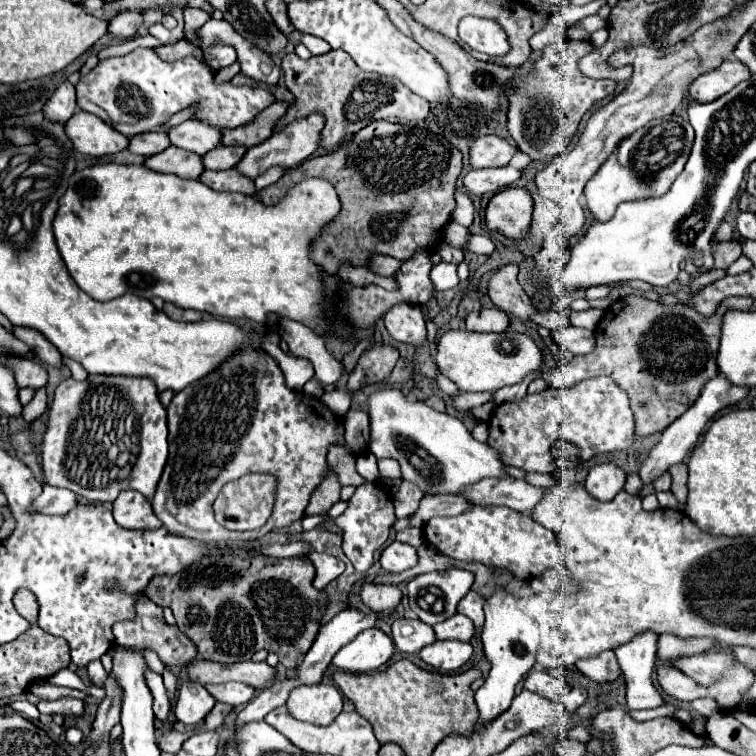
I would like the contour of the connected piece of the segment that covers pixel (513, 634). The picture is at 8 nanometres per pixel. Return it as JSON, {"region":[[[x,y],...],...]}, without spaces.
{"region":[[[496,589],[492,597],[486,599],[484,615],[486,615],[486,621],[482,629],[482,643],[484,643],[486,659],[492,663],[492,669],[486,683],[474,693],[478,711],[480,711],[480,717],[476,721],[478,727],[492,723],[504,711],[508,711],[516,695],[516,685],[528,675],[528,671],[536,661],[536,647],[540,641],[536,621],[524,615],[516,605],[516,597],[504,589]]]}

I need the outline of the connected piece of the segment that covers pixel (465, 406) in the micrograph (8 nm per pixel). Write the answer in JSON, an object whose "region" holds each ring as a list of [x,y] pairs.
{"region":[[[460,393],[458,397],[452,397],[454,407],[462,413],[472,411],[478,405],[484,405],[488,401],[492,401],[492,393]]]}

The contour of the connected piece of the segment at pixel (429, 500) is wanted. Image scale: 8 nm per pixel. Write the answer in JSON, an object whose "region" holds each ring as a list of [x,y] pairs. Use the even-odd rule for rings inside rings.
{"region":[[[434,495],[424,497],[414,515],[410,515],[410,527],[424,527],[432,517],[440,515],[458,515],[470,507],[460,495]]]}

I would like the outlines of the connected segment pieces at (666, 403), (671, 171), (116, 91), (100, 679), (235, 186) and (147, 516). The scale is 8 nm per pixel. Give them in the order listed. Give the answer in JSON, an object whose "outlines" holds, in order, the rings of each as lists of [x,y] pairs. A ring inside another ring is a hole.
{"outlines":[[[[622,297],[610,307],[608,317],[604,311],[604,317],[596,327],[594,351],[590,355],[574,357],[572,361],[562,361],[558,367],[548,369],[542,379],[550,387],[570,389],[584,379],[606,375],[628,393],[630,409],[634,407],[636,411],[634,421],[638,437],[664,431],[694,405],[704,385],[718,375],[714,361],[720,345],[722,317],[728,309],[742,309],[744,303],[752,303],[752,299],[730,297],[718,307],[712,319],[700,319],[690,307],[660,307],[660,303],[646,301],[644,297]]],[[[684,109],[676,111],[668,119],[652,119],[652,123],[646,123],[644,127],[640,127],[640,131],[624,139],[584,189],[594,221],[612,219],[616,207],[624,201],[640,201],[648,197],[662,197],[664,193],[668,193],[674,179],[682,173],[688,161],[692,139],[694,131]]],[[[134,49],[122,57],[108,57],[80,77],[76,85],[78,107],[98,115],[126,137],[154,131],[174,113],[192,109],[192,119],[218,129],[234,129],[252,123],[260,111],[276,103],[274,93],[262,87],[236,87],[230,81],[216,83],[214,71],[202,59],[188,55],[180,61],[166,63],[154,49]]],[[[95,660],[87,665],[87,672],[89,680],[95,686],[103,686],[107,677],[107,672],[104,670],[100,660]]],[[[206,169],[200,181],[214,191],[234,191],[234,193],[244,193],[244,195],[256,195],[254,181],[240,175],[236,169],[232,171],[208,171]]],[[[122,491],[112,503],[114,521],[124,529],[160,529],[162,523],[154,515],[150,501],[138,491]]]]}

